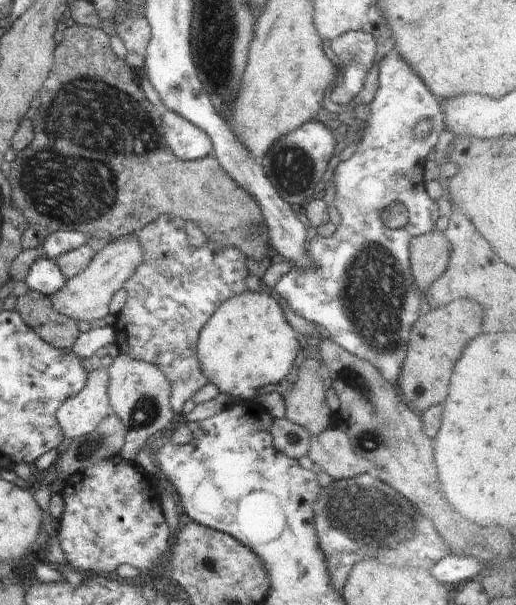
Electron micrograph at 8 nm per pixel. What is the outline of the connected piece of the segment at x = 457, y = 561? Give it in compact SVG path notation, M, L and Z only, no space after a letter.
M449 554L430 569L430 575L440 583L454 585L454 583L462 583L468 579L478 579L481 569L482 565L476 559Z

